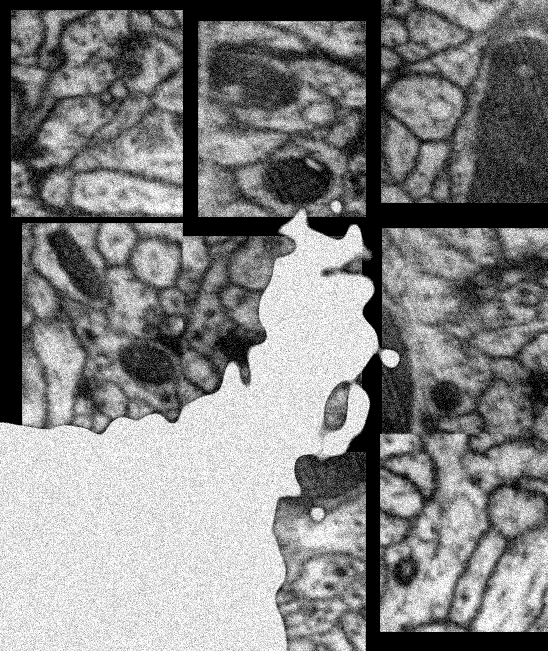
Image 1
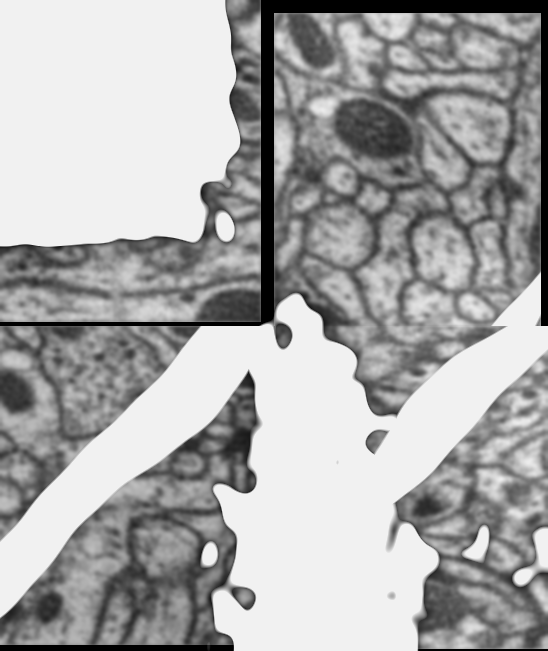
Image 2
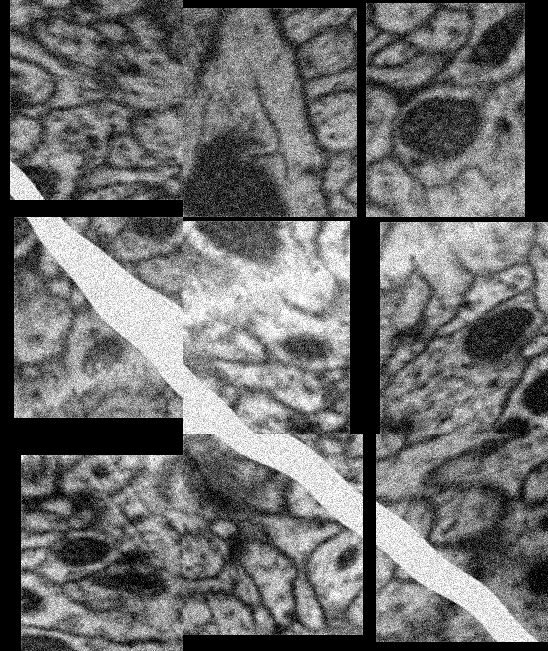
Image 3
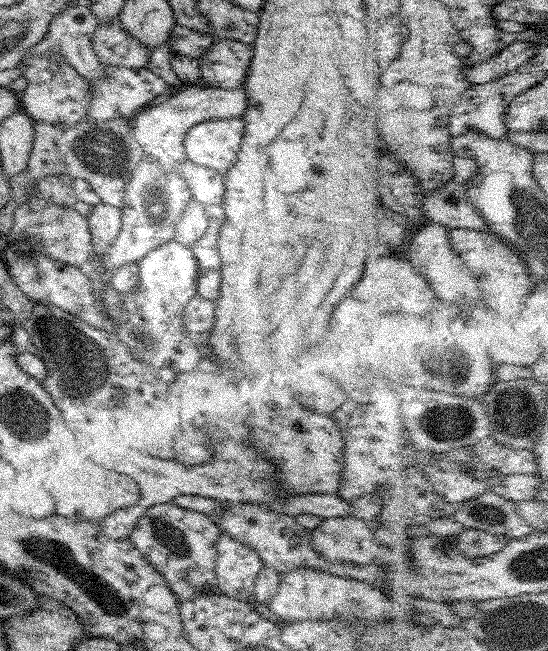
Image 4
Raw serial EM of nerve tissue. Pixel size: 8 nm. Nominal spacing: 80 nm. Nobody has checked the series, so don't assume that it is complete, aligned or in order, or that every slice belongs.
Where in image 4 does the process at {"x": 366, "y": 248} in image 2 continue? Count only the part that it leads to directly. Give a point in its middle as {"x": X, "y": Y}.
{"x": 59, "y": 232}

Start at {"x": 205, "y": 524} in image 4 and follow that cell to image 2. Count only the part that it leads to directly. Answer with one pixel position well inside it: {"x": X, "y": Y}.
{"x": 167, "y": 550}

